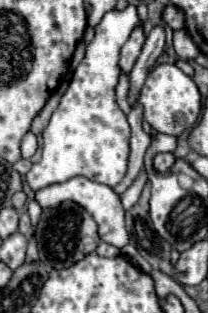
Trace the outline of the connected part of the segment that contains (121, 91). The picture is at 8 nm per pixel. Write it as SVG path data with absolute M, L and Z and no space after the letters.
M122 75L118 85L116 85L116 103L128 115L130 113L130 105L128 105L126 97L128 97L128 75Z

